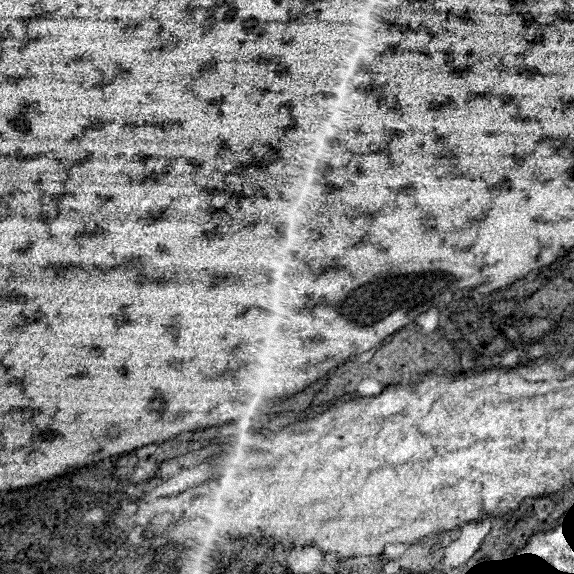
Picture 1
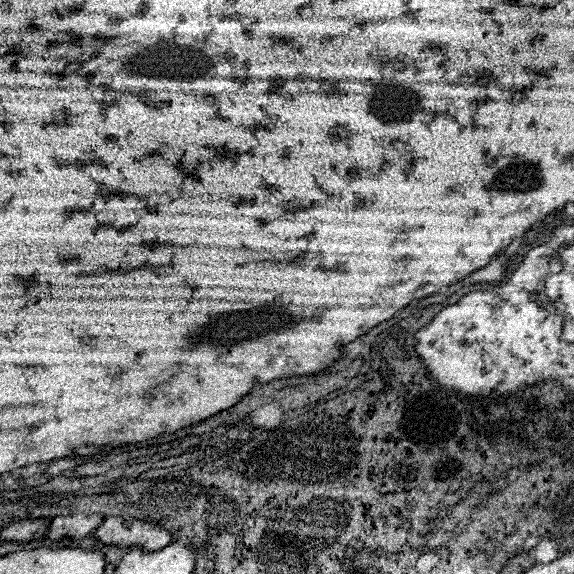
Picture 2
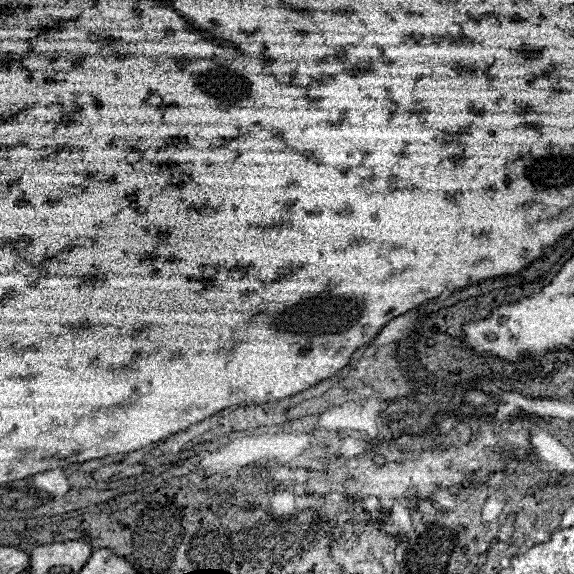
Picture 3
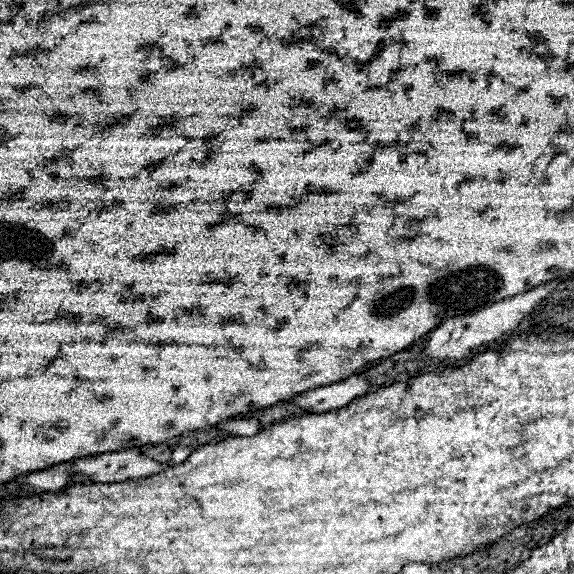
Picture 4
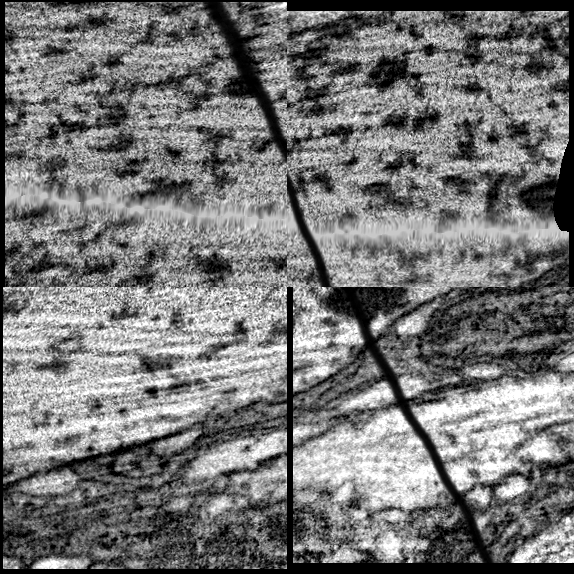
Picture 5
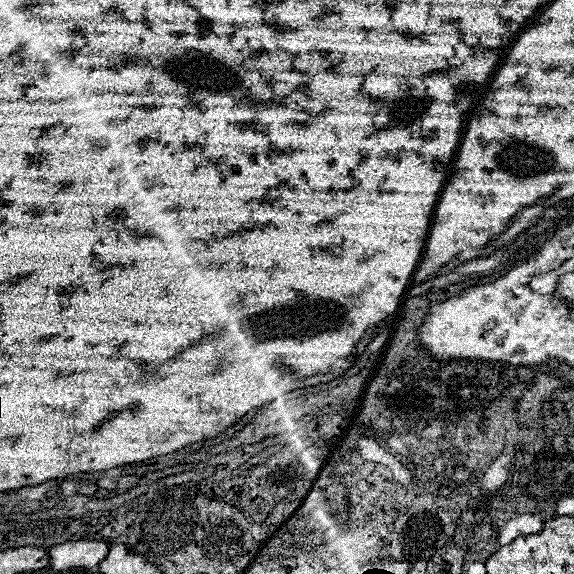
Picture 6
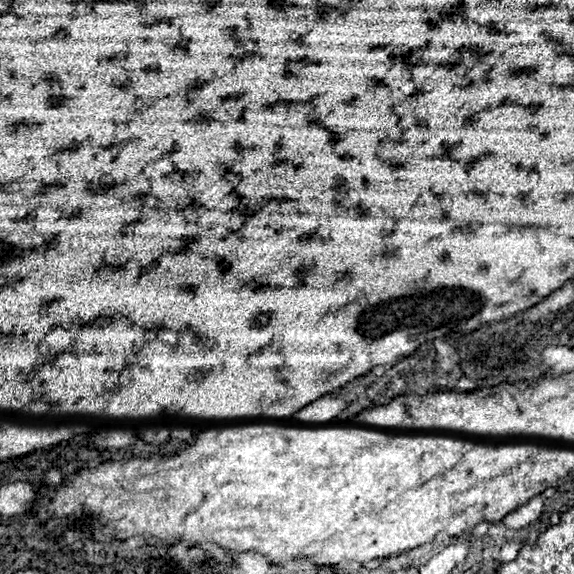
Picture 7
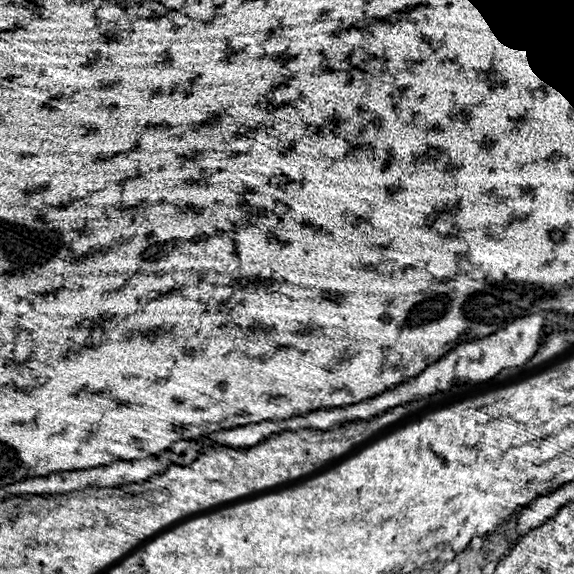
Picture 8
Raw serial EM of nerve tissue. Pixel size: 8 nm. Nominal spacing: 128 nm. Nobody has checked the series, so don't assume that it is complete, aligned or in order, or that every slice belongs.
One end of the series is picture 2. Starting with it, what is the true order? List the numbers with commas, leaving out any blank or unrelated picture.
2, 6, 3, 5, 1, 7, 4, 8

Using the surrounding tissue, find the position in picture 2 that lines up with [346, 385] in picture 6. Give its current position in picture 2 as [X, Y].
[339, 385]

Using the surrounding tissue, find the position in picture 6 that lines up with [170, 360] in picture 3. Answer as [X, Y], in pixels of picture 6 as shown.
[181, 370]

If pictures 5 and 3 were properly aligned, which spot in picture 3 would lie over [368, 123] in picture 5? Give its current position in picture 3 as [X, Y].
[390, 109]

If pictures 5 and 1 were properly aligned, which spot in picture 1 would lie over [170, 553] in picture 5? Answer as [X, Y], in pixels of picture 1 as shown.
[155, 565]

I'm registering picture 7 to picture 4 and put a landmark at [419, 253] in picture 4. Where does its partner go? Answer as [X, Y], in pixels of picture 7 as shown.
[418, 266]

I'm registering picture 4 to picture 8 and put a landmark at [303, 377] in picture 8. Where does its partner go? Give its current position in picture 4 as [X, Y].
[295, 365]

